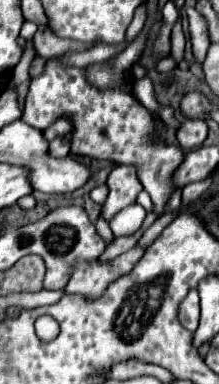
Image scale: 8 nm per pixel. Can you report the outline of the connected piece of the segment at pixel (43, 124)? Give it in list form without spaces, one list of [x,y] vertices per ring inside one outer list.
[[[61,54],[61,56],[53,56],[53,58],[47,58],[45,60],[45,68],[43,68],[43,74],[41,76],[37,76],[35,80],[31,80],[31,84],[29,84],[29,92],[27,92],[27,96],[25,96],[25,102],[23,102],[23,116],[21,116],[21,120],[25,122],[25,124],[29,124],[29,126],[33,126],[33,128],[37,128],[37,130],[47,130],[55,120],[59,120],[59,118],[69,118],[71,120],[72,132],[71,132],[71,152],[73,154],[77,154],[77,156],[89,156],[89,158],[99,158],[99,160],[109,160],[109,162],[115,162],[115,164],[123,164],[123,166],[135,166],[137,168],[137,176],[139,176],[139,182],[143,184],[143,188],[153,196],[153,204],[155,204],[155,214],[159,216],[161,212],[163,212],[163,208],[165,208],[165,202],[167,202],[167,198],[171,196],[171,192],[173,192],[173,186],[171,186],[171,170],[175,170],[175,166],[179,166],[179,162],[183,160],[183,152],[181,152],[181,148],[179,146],[173,146],[173,144],[165,144],[163,142],[163,138],[157,134],[157,128],[155,128],[155,120],[153,120],[153,116],[151,116],[151,112],[129,92],[129,90],[123,90],[123,88],[97,88],[97,86],[91,86],[91,82],[89,82],[89,78],[87,78],[87,68],[73,68],[73,66],[65,66],[65,64],[61,64],[61,58],[63,58],[65,54]]]

